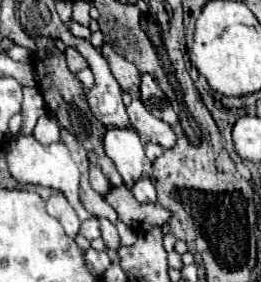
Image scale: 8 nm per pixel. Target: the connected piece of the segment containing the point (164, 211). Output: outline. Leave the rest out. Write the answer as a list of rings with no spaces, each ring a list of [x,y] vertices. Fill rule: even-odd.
[[[125,185],[111,187],[105,199],[117,211],[119,219],[129,225],[137,235],[145,235],[153,227],[163,227],[173,217],[173,213],[159,203],[139,203]]]

